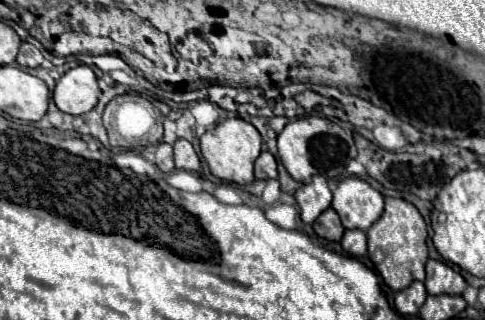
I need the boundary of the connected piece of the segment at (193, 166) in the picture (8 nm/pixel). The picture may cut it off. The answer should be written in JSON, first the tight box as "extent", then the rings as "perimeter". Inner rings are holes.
{"extent":[173,140,199,172],"perimeter":[[[177,140],[173,144],[173,150],[175,150],[175,166],[179,170],[191,170],[191,172],[197,172],[199,170],[199,156],[193,150],[191,142]]]}

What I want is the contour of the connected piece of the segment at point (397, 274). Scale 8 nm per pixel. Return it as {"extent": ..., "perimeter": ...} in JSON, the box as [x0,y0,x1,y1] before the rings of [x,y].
{"extent":[367,198,427,292],"perimeter":[[[385,198],[383,216],[367,230],[369,256],[375,262],[375,270],[381,274],[385,284],[399,292],[413,280],[425,280],[427,262],[427,224],[419,210],[401,198]]]}

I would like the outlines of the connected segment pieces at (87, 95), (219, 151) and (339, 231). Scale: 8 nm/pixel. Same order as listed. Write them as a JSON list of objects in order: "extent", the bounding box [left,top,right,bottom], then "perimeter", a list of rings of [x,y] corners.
[{"extent":[53,64,101,116],"perimeter":[[[81,64],[71,68],[57,80],[53,100],[61,112],[81,116],[95,108],[99,94],[101,90],[97,86],[97,76],[89,66]]]},{"extent":[201,118,262,186],"perimeter":[[[229,118],[213,126],[201,136],[201,154],[205,162],[209,164],[209,170],[213,176],[233,182],[239,186],[245,186],[253,182],[253,164],[262,151],[262,136],[245,120],[241,118]]]},{"extent":[313,208,345,242],"perimeter":[[[327,208],[315,222],[313,222],[313,228],[315,228],[315,234],[325,238],[325,240],[331,240],[331,242],[339,242],[343,238],[343,232],[345,228],[341,226],[341,220],[337,216],[337,212],[333,208]]]}]

